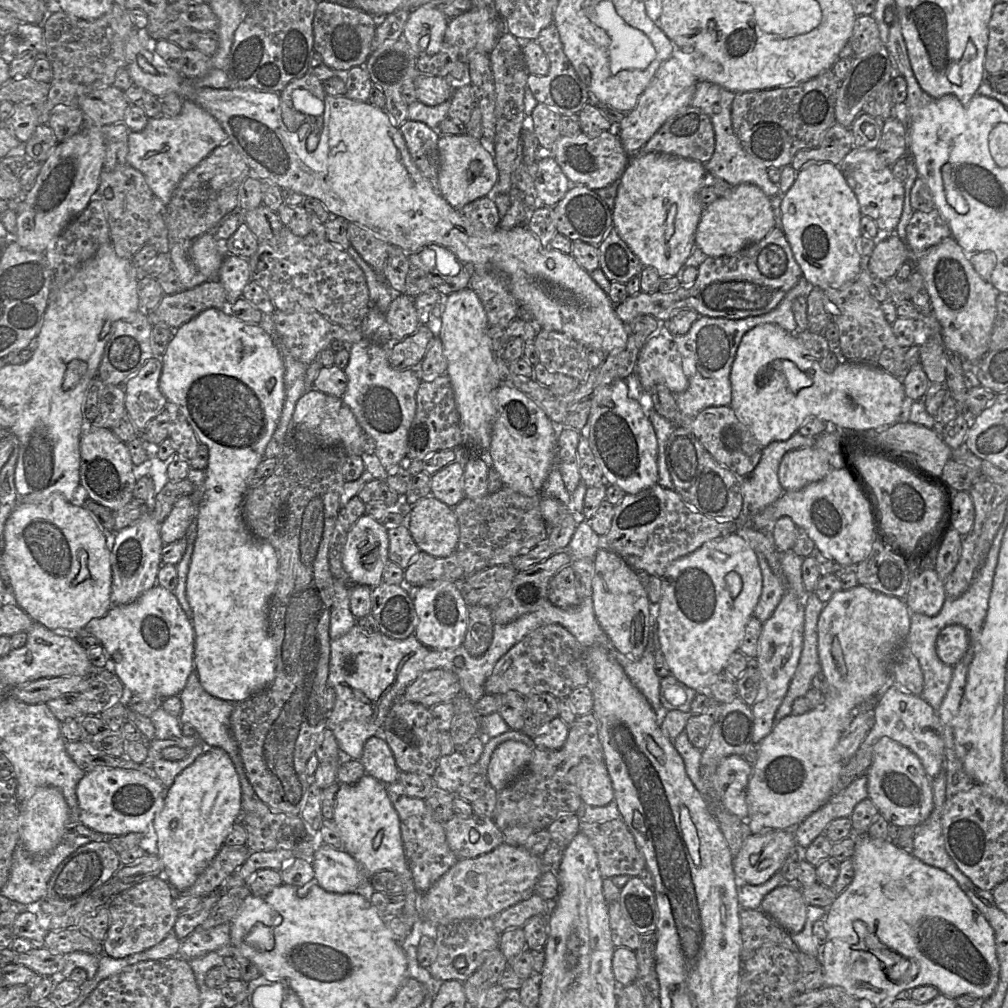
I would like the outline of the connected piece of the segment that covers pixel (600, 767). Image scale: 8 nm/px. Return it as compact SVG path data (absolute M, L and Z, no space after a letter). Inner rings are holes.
M584 758L576 768L576 781L584 805L602 806L615 800L615 787L604 761Z

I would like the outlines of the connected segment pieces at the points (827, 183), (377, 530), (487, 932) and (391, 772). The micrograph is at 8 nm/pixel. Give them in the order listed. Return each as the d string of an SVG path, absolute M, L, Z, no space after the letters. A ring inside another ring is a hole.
M811 162L796 172L793 185L782 195L781 220L783 232L803 275L814 286L840 288L855 281L864 266L860 254L861 217L858 199L849 187L839 166L831 162Z
M368 514L361 516L347 535L342 566L357 585L375 588L383 582L388 558L387 529Z
M493 918L484 919L457 919L447 924L437 925L433 929L436 944L436 959L429 967L431 975L438 981L447 980L466 981L483 963L485 957L499 948L500 935L494 927ZM458 956L464 956L467 965L463 970L454 967L454 960Z
M383 736L369 738L360 759L366 774L387 785L398 781L399 768L394 755Z

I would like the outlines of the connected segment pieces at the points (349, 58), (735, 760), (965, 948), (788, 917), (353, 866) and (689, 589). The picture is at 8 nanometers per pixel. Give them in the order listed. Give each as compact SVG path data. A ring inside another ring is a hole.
M320 1L313 19L314 51L321 55L323 64L329 68L348 71L354 66L364 65L367 61L372 53L375 30L376 18L373 15L351 5Z
M730 755L718 765L713 791L719 802L740 819L748 819L747 787L752 764L739 755Z
M867 835L855 837L856 843L852 855L854 863L853 879L845 890L836 896L832 904L827 908L824 917L824 928L827 936L824 945L820 949L824 986L840 987L866 1007L878 1007L896 998L900 992L910 992L912 989L924 985L934 986L940 994L953 999L965 994L971 995L980 1001L990 997L996 990L1000 975L994 930L983 914L959 887L956 880L944 870L927 865L912 854L902 851L888 839L872 839Z
M782 883L762 900L760 909L789 933L800 932L806 921L807 904L800 886Z
M322 844L314 853L314 880L324 890L332 893L351 893L369 884L359 863L344 849Z
M734 533L726 537L718 537L713 540L710 540L704 543L697 550L691 552L690 554L676 559L667 567L664 575L661 578L662 598L660 601L660 610L658 616L658 632L661 643L661 649L664 654L667 665L669 666L671 674L675 676L680 682L684 683L686 686L693 688L698 692L708 691L710 686L717 681L719 674L726 669L728 660L731 657L731 655L735 651L740 650L740 646L745 635L747 624L750 618L754 615L754 611L762 593L763 586L762 573L759 566L758 557L753 548L750 546L750 544L737 533ZM731 571L735 571L736 573L738 573L741 576L743 583L742 590L736 598L732 598L726 582L726 575Z

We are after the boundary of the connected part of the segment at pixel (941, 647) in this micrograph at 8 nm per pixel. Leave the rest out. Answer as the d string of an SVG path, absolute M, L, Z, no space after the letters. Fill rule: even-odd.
M959 624L944 627L936 639L936 653L940 660L955 666L966 654L970 640L967 629Z

